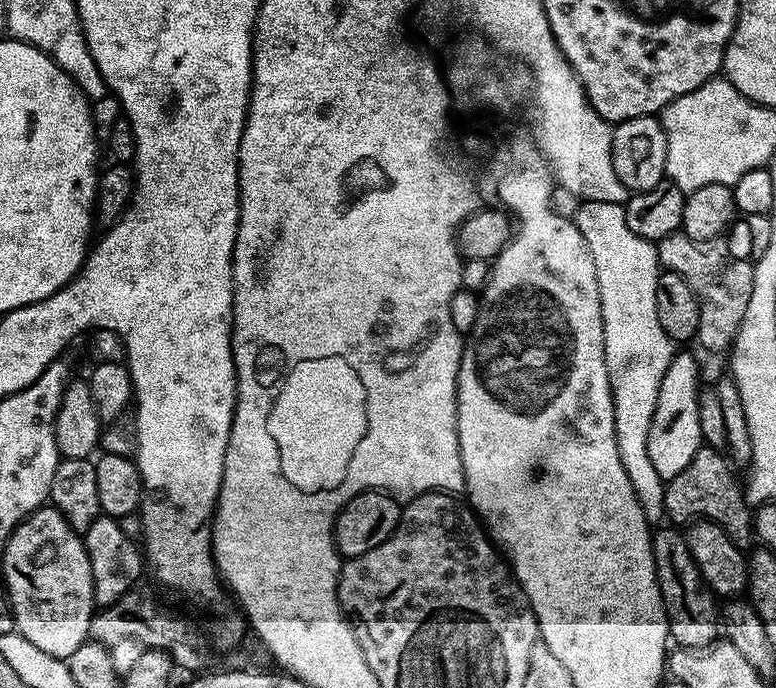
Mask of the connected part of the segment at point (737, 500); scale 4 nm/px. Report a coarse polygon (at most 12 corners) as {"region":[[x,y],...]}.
{"region":[[702,446],[665,483],[676,520],[753,547],[754,512],[729,457]]}

